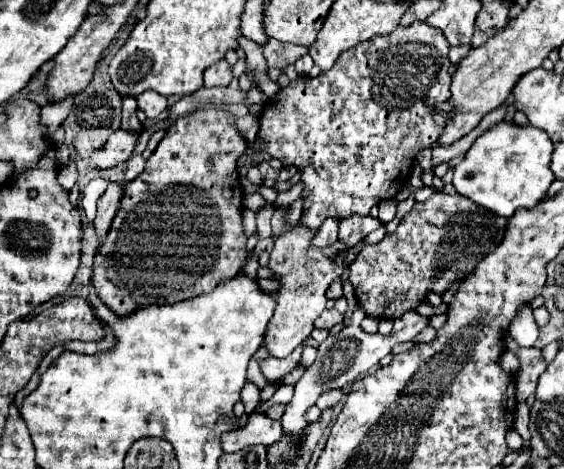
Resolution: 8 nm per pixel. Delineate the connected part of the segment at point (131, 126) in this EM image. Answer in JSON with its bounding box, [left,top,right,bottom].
[121,98,143,134]

